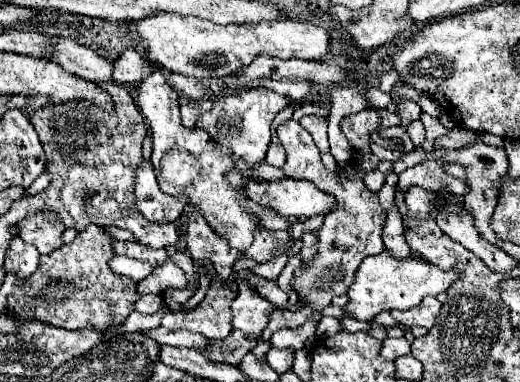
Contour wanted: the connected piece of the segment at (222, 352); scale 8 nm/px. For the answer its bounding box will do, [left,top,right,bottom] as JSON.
[201,330,257,366]

